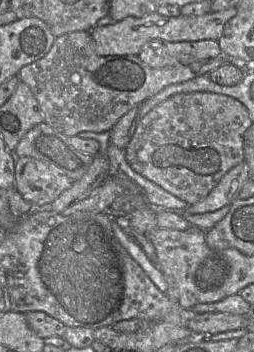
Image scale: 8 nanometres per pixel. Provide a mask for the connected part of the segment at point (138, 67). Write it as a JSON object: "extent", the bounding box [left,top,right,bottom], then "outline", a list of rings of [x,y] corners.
{"extent":[17,31,234,137],"outline":[[[76,31],[56,37],[49,52],[43,58],[22,67],[17,76],[21,82],[29,86],[34,94],[44,116],[43,122],[56,131],[72,137],[80,132],[110,131],[130,109],[156,95],[165,87],[208,75],[214,69],[234,61],[221,52],[217,57],[207,61],[155,69],[145,64],[135,54],[100,56],[95,51],[95,42],[91,32]]]}

